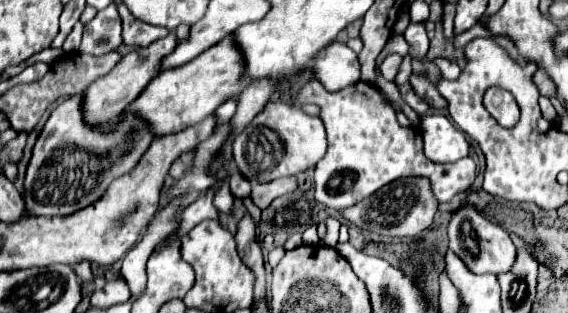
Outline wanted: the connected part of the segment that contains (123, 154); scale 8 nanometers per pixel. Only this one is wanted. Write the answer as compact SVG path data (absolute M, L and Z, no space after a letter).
M75 94L67 100L63 100L49 116L49 120L45 122L41 134L37 136L37 142L33 146L33 154L25 172L25 182L23 182L23 202L29 214L35 216L67 216L73 214L81 208L85 208L85 204L93 204L105 190L107 186L127 174L143 156L143 152L149 148L153 136L149 134L149 128L145 122L141 122L135 116L125 116L119 124L117 124L117 132L111 132L111 136L105 136L101 132L101 128L89 128L85 126L83 118L81 118L81 98L83 94Z

